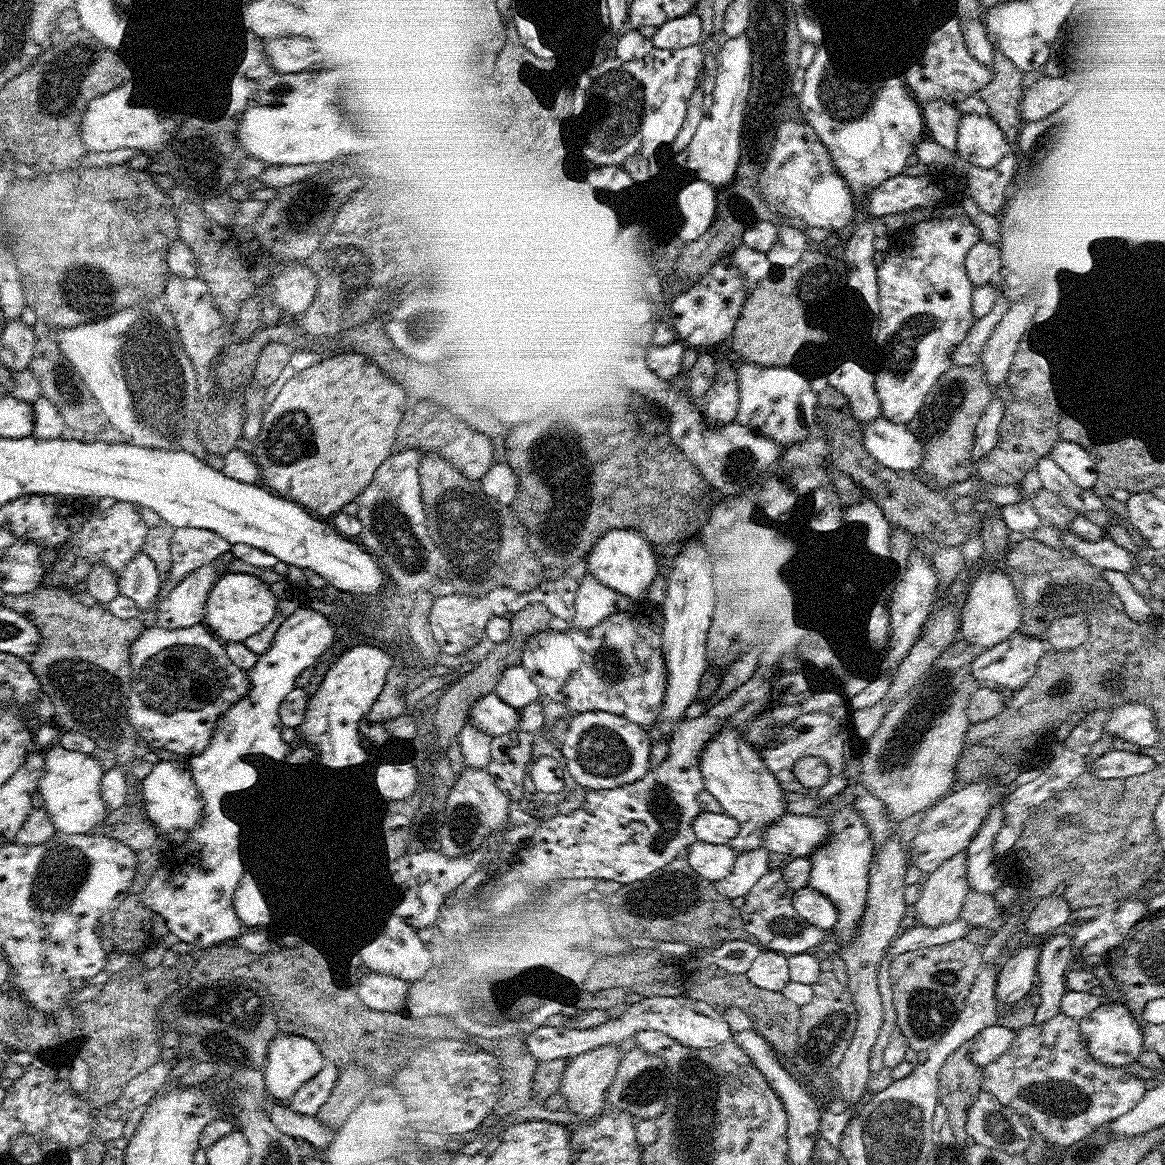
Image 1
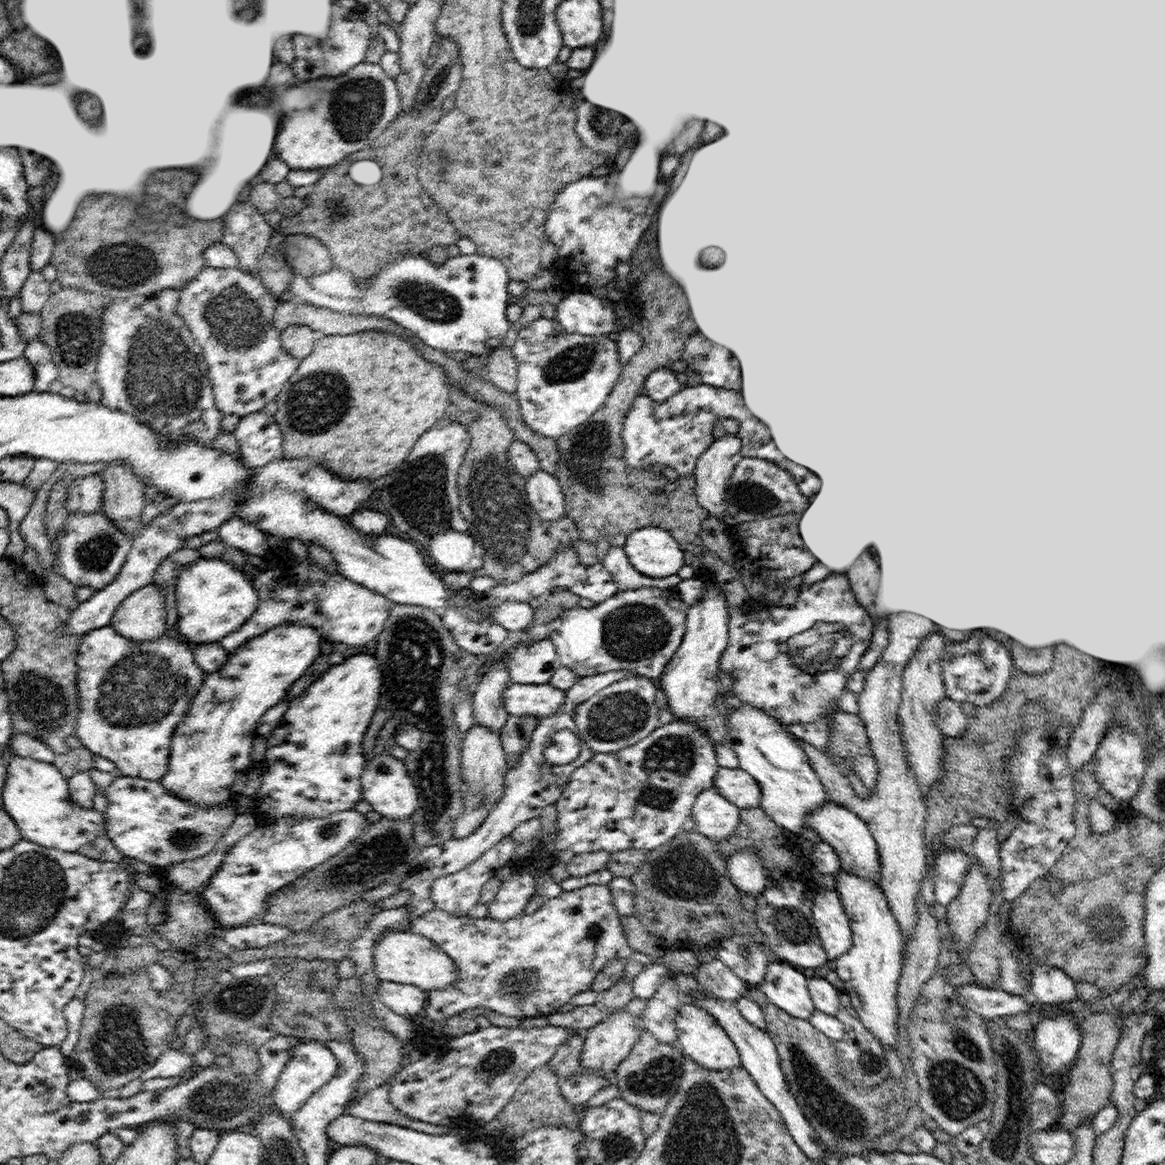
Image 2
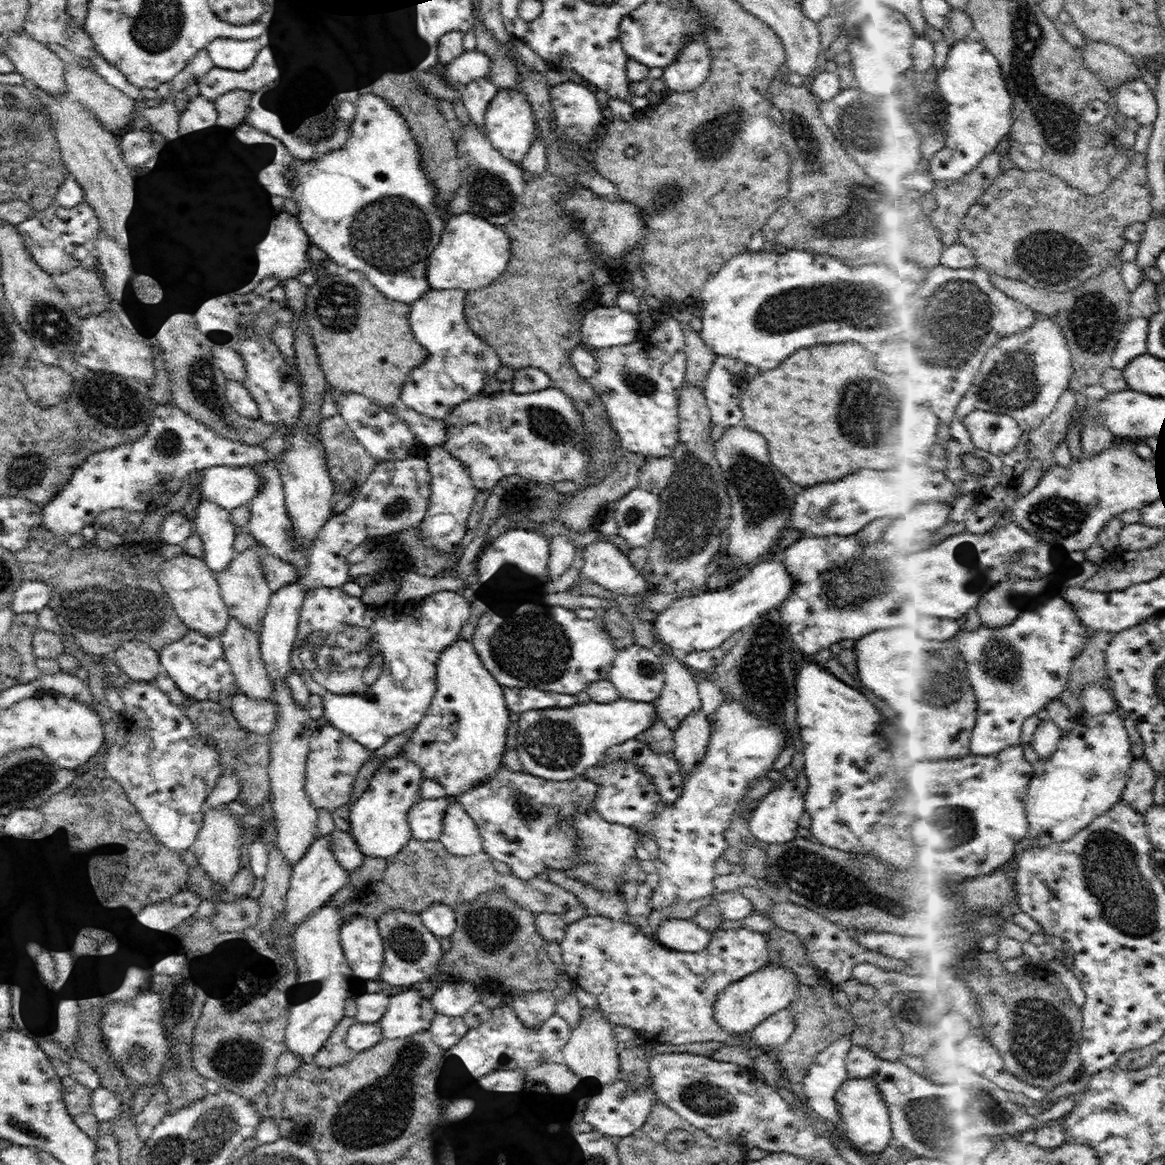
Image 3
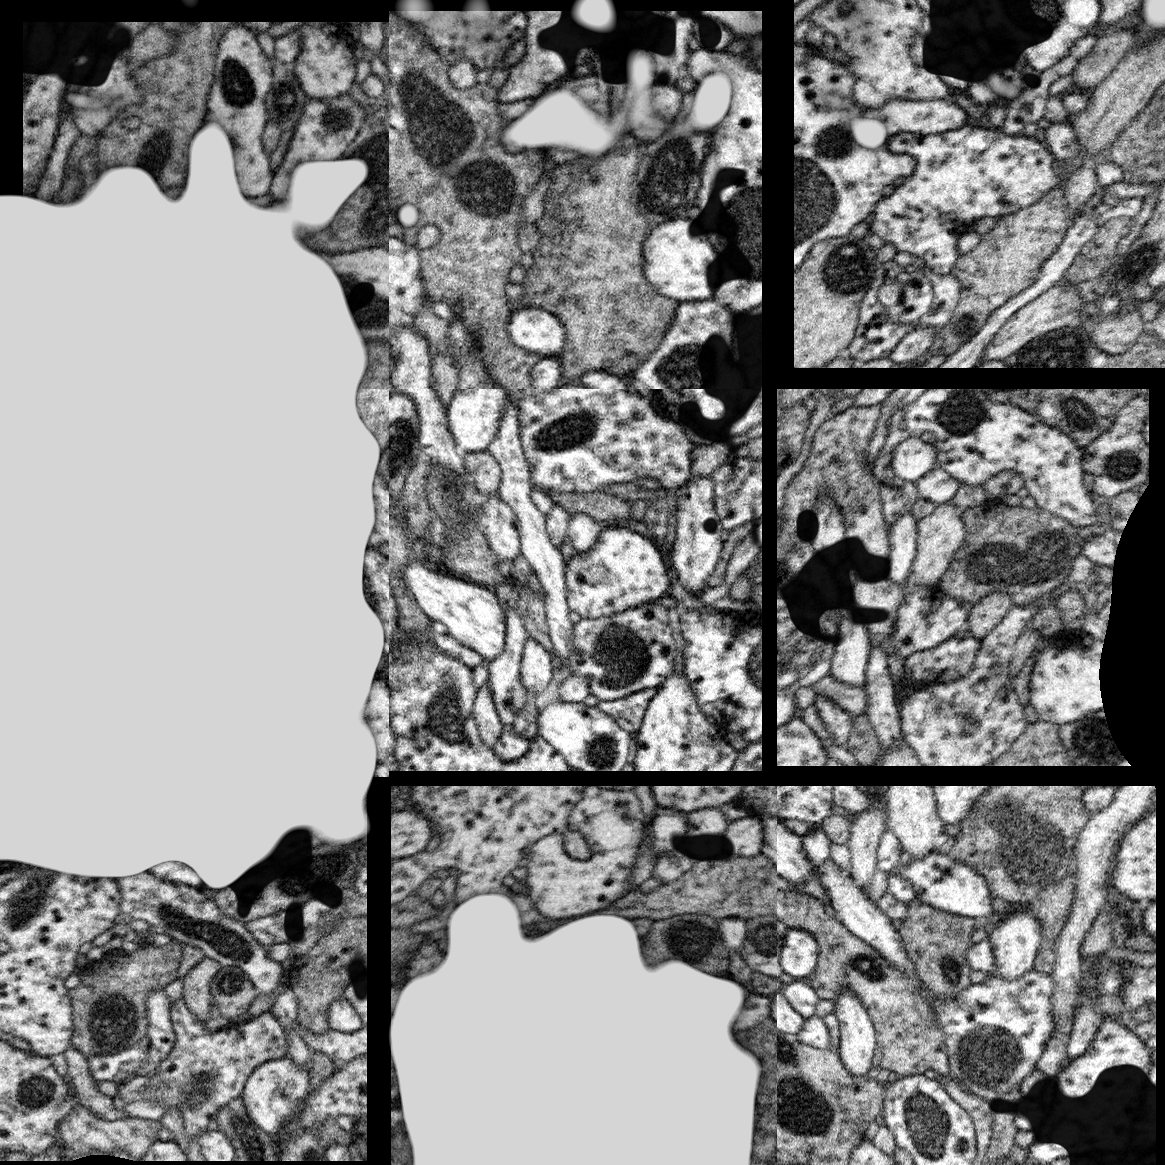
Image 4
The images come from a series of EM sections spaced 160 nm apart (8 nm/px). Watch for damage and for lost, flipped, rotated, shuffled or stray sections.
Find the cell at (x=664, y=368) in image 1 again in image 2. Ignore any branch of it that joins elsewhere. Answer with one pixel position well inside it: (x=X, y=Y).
(x=661, y=385)

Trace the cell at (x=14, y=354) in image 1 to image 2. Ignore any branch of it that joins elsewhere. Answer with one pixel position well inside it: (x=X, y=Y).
(x=35, y=292)

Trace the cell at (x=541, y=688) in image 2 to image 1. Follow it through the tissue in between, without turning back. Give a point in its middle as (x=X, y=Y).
(x=492, y=716)

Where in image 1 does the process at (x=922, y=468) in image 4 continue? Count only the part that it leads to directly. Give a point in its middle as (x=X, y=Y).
(x=894, y=445)

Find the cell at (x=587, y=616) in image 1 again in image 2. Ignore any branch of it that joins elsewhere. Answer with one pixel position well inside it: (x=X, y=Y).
(x=621, y=572)

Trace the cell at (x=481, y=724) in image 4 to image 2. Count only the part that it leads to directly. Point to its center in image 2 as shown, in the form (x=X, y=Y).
(x=483, y=767)

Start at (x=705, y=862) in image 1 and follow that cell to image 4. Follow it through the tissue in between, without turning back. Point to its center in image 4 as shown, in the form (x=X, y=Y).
(x=705, y=826)

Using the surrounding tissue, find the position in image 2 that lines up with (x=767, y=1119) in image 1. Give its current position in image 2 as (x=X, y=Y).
(x=779, y=1148)

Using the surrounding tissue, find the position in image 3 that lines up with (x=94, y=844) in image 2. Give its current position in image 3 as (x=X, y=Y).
(x=1043, y=824)

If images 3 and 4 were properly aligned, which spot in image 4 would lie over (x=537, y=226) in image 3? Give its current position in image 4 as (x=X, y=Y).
(x=614, y=220)

